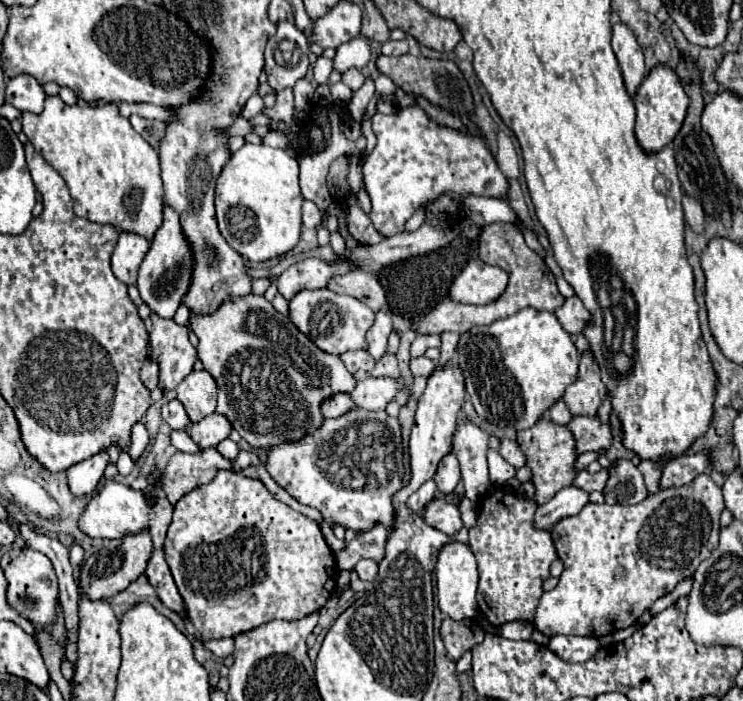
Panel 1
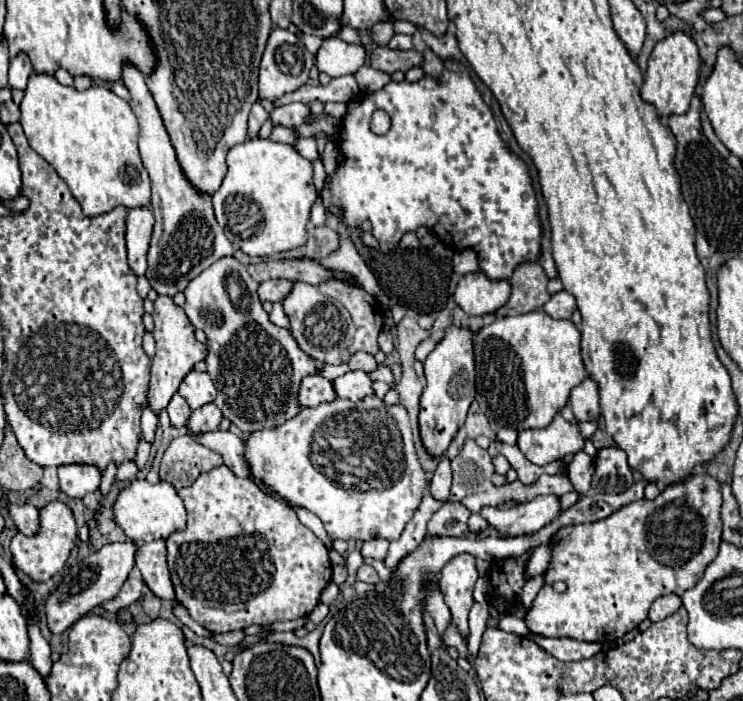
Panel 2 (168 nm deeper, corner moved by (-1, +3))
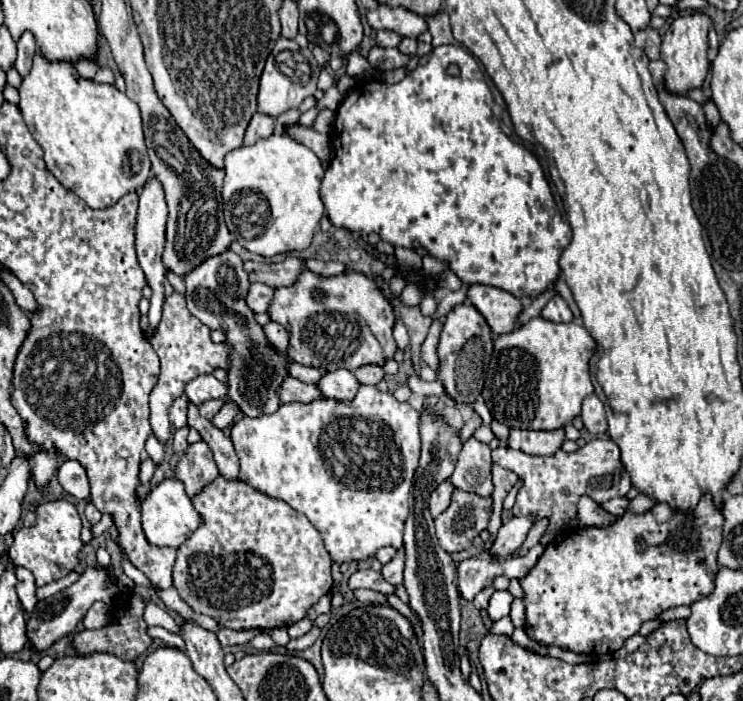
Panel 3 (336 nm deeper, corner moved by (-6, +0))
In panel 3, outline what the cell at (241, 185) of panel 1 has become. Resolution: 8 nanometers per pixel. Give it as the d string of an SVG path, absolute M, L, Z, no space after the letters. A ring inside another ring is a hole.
M274 133L272 137L260 139L250 147L238 147L230 151L224 159L224 171L224 219L232 237L242 247L262 257L274 257L278 253L304 251L312 243L314 229L324 215L324 205L318 195L320 181L324 177L324 167L314 151L288 137L286 133Z

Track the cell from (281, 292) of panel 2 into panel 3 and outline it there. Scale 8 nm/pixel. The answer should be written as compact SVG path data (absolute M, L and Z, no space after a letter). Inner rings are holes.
M250 283L248 295L246 295L246 303L254 313L262 313L268 309L268 303L272 299L274 289L264 285L264 283Z

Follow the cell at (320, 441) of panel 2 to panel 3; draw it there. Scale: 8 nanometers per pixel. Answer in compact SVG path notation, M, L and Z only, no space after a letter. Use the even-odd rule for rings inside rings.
M362 385L352 401L338 401L338 399L316 399L312 403L284 403L276 413L272 415L258 415L256 419L252 417L242 417L232 425L230 439L234 443L236 455L240 459L240 479L244 479L248 485L252 485L256 491L272 497L272 499L282 499L286 501L292 509L298 513L304 513L308 521L320 531L324 545L330 553L330 557L342 565L342 563L352 563L352 561L362 561L368 557L374 557L380 547L402 547L402 533L404 533L404 521L408 517L408 493L414 483L414 471L418 467L418 457L420 457L420 435L418 435L418 417L420 413L410 405L410 403L400 403L394 399L390 393L382 393L376 387ZM362 425L368 425L368 431L362 433Z

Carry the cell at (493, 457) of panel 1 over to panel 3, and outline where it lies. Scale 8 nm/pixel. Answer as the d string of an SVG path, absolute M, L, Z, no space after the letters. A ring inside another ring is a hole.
M592 439L574 453L556 451L550 457L536 457L510 447L498 447L492 451L492 459L504 469L516 473L522 481L512 513L516 517L534 515L538 521L548 517L550 523L540 539L540 545L548 545L552 537L556 537L568 521L576 517L576 505L582 495L592 497L598 503L606 503L608 499L624 497L630 489L630 477L620 461L620 449L612 439Z

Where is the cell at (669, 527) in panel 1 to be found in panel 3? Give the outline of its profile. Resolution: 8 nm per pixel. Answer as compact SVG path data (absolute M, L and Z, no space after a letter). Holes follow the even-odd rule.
M704 495L694 509L694 517L674 513L666 503L660 503L642 515L624 513L608 527L574 527L558 533L546 545L536 565L520 579L526 607L524 631L538 643L568 647L568 651L580 655L598 657L614 653L628 637L640 631L644 621L658 619L660 613L670 607L692 605L714 591L722 523L724 517L712 505L712 497Z

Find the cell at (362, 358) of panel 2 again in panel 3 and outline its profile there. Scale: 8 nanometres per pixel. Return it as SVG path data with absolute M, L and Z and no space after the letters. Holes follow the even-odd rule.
M364 365L354 371L354 377L360 385L378 385L384 379L384 369L378 365Z

